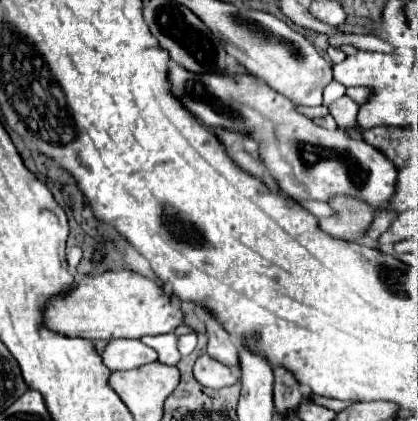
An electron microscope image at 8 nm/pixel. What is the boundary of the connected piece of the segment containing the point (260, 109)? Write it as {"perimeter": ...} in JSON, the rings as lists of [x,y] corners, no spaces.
{"perimeter":[[[171,63],[167,83],[171,95],[203,125],[249,131],[251,137],[259,141],[269,173],[295,201],[329,201],[333,195],[347,193],[377,207],[387,205],[395,193],[397,171],[381,151],[349,137],[343,129],[321,129],[311,119],[299,115],[287,97],[255,77],[239,77],[239,81],[235,81],[227,73],[223,73],[223,77],[215,73],[197,75]]]}

